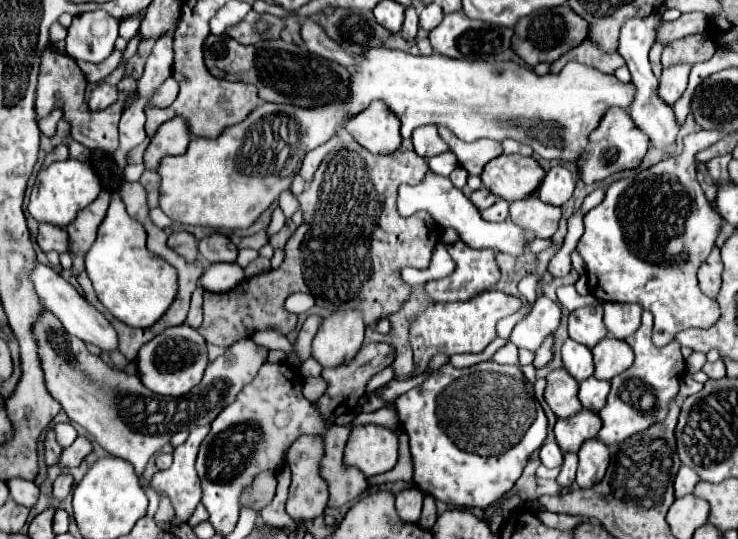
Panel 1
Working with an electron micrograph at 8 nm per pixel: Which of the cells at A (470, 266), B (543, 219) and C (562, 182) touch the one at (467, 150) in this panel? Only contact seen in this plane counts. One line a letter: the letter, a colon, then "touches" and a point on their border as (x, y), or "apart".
A: apart
B: apart
C: apart

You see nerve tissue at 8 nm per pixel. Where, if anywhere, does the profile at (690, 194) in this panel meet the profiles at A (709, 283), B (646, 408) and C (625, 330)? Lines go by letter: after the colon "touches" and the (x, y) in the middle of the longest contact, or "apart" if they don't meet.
A: touches (697, 279)
B: touches (652, 330)
C: touches (624, 302)

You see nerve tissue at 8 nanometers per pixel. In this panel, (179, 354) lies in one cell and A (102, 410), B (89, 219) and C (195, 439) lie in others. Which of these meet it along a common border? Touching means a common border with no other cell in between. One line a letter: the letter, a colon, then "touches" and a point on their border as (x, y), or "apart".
A: touches (169, 395)
B: apart
C: apart

